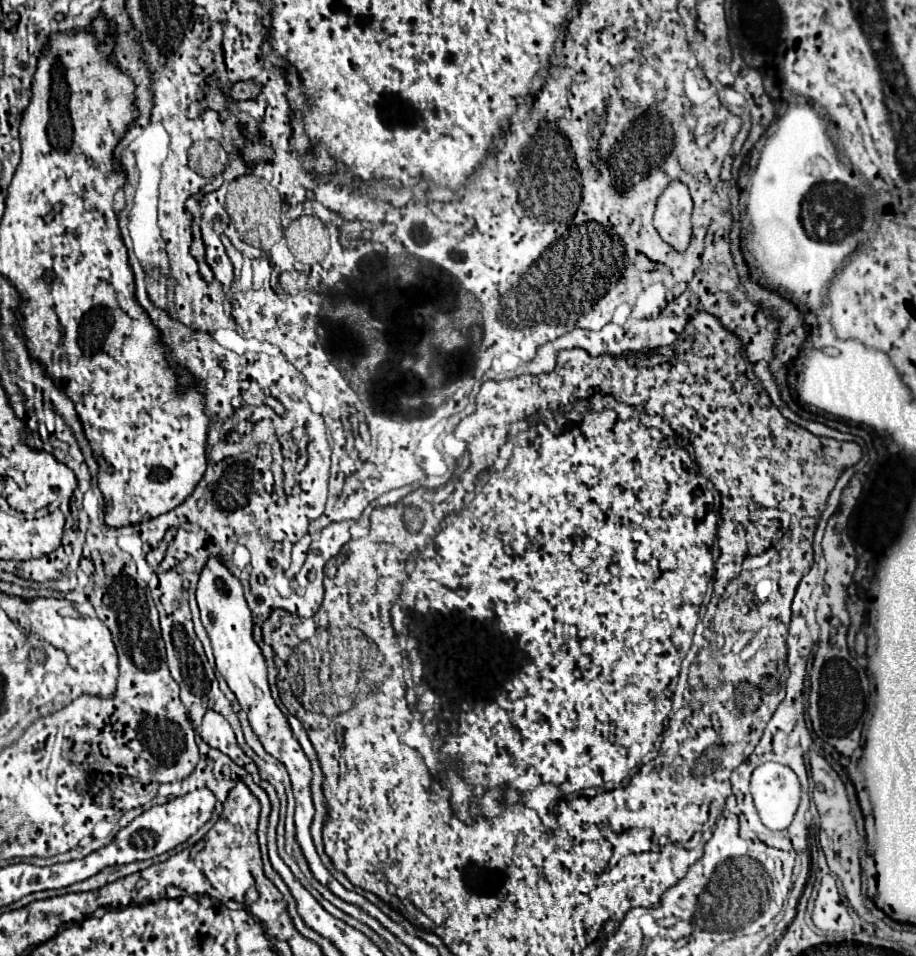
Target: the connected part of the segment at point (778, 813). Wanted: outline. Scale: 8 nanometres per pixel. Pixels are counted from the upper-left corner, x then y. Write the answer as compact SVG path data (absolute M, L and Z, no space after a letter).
M766 762L766 764L758 766L752 772L750 792L754 796L754 806L760 814L760 820L766 828L784 830L792 824L792 818L794 818L798 804L800 804L800 782L798 782L798 776L790 768L776 764L776 762Z

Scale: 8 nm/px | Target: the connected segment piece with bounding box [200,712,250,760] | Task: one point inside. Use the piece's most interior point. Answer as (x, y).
(215, 730)

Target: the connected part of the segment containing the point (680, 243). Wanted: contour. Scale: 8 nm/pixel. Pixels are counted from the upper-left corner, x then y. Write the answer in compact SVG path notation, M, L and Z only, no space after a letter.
M670 182L656 202L654 228L678 252L688 248L692 236L692 198L682 182Z

